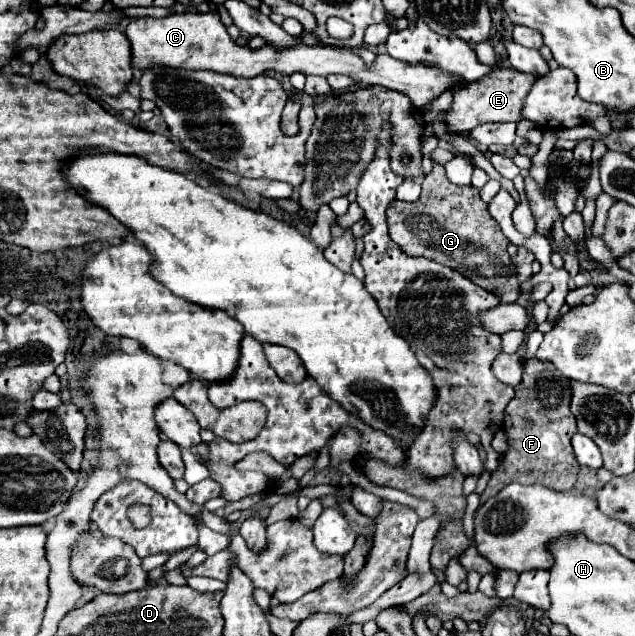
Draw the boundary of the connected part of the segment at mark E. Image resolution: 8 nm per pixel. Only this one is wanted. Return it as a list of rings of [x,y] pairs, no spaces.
[[[496,69],[480,81],[464,85],[460,91],[454,91],[454,101],[450,109],[444,113],[444,123],[454,135],[468,135],[476,125],[482,123],[502,123],[502,121],[520,121],[522,101],[528,95],[536,77],[528,73],[520,73],[516,69]]]

